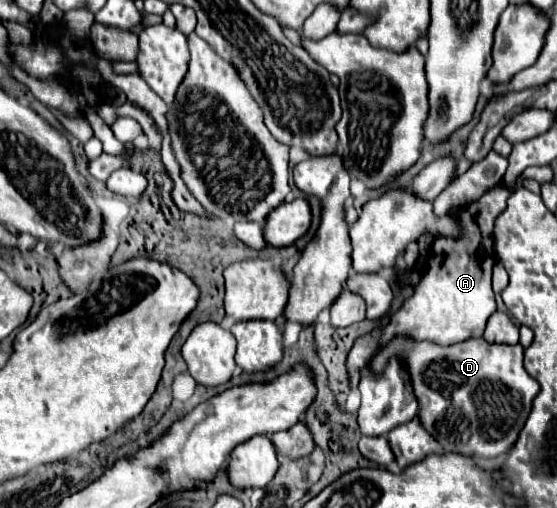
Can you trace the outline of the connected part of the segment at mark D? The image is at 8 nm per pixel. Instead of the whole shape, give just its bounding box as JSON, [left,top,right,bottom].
[373,338,539,458]

